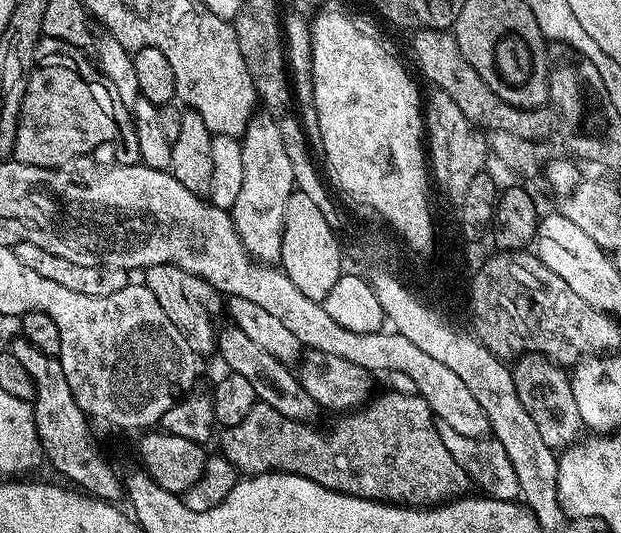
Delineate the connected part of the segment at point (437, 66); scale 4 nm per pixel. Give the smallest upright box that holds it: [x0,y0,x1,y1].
[412,30,555,140]

